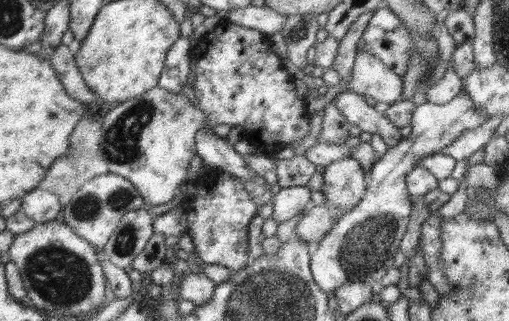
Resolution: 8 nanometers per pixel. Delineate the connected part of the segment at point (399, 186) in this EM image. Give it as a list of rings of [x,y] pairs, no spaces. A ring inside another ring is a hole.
[[[465,90],[461,92],[446,104],[424,103],[417,106],[412,114],[411,134],[407,138],[401,138],[399,144],[388,147],[387,152],[378,160],[374,161],[371,175],[367,176],[367,188],[363,197],[354,206],[347,211],[337,223],[331,227],[327,235],[312,249],[310,258],[310,269],[312,277],[323,292],[335,292],[344,283],[372,283],[381,282],[381,278],[389,268],[393,267],[393,257],[400,251],[399,244],[405,235],[407,224],[409,224],[409,214],[411,214],[412,199],[406,187],[407,173],[417,166],[419,160],[437,152],[442,152],[447,148],[465,129],[473,129],[489,118],[474,108],[473,102],[469,99]]]

